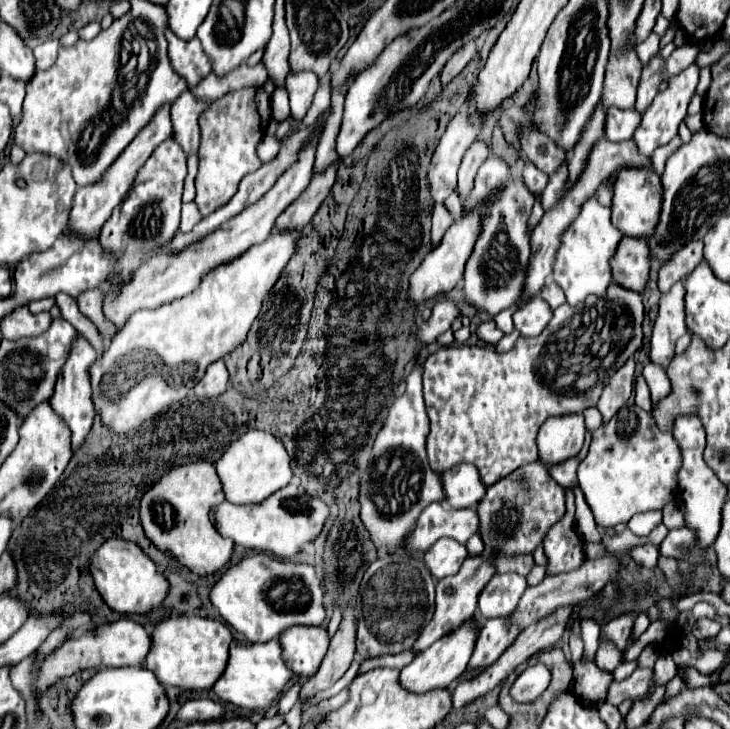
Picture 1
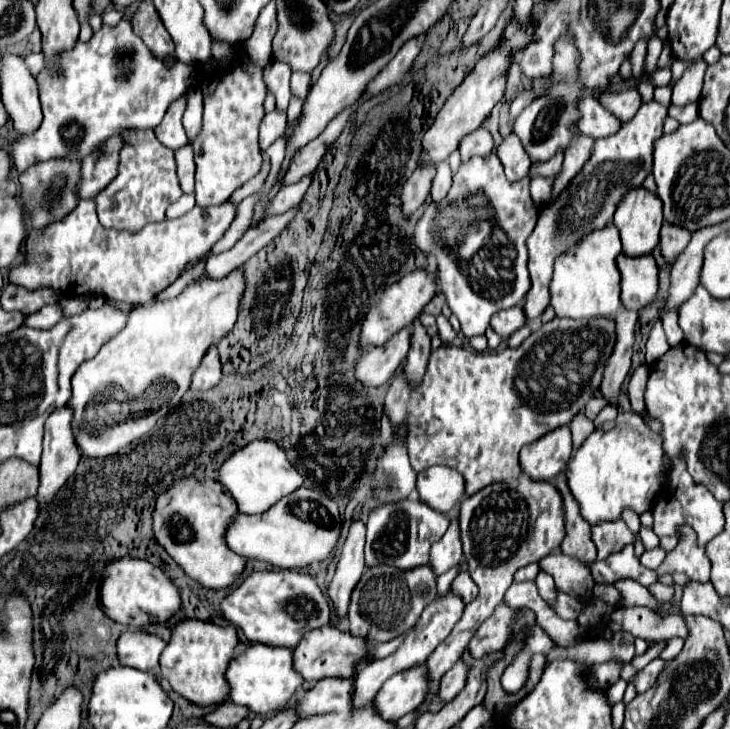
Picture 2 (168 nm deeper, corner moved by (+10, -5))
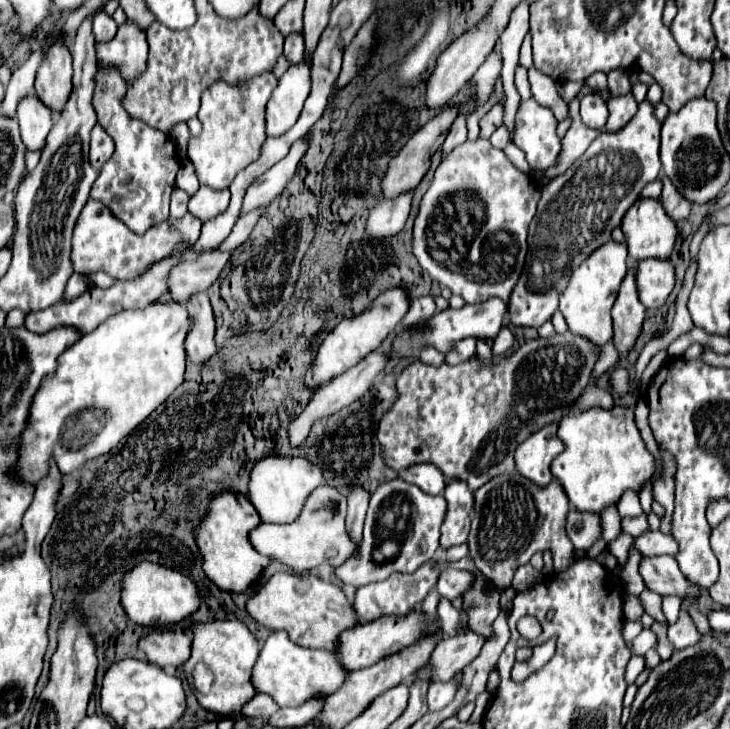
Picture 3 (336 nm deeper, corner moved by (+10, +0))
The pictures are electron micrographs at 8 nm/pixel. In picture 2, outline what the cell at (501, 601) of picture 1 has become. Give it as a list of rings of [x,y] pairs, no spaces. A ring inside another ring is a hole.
[[[460,572],[460,574],[456,576],[456,580],[452,582],[452,590],[458,592],[466,604],[470,604],[470,602],[476,598],[476,584],[474,584],[474,580],[468,576],[468,572]]]

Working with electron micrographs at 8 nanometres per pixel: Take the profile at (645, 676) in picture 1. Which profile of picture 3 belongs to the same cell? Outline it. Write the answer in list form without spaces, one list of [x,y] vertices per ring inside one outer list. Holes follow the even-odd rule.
[[[680,611],[678,621],[668,627],[668,639],[674,643],[676,649],[684,649],[684,647],[694,647],[696,643],[700,643],[702,635],[696,631],[688,613]]]

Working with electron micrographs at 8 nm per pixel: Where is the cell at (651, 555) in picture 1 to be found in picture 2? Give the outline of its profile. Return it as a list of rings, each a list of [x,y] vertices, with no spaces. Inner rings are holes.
[[[622,520],[600,522],[592,526],[592,540],[598,548],[598,560],[606,560],[610,554],[620,552],[624,546],[634,544],[640,536],[634,534]]]

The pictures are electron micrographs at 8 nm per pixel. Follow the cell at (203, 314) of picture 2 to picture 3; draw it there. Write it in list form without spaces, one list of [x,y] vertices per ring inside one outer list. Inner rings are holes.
[[[168,301],[164,305],[148,305],[140,311],[120,311],[118,315],[106,319],[106,323],[96,327],[92,333],[80,337],[80,341],[76,341],[60,355],[56,371],[42,379],[28,411],[28,425],[20,433],[16,467],[10,473],[20,481],[38,485],[38,481],[46,477],[50,461],[58,465],[62,475],[70,475],[78,471],[86,461],[114,449],[120,439],[130,435],[130,431],[134,431],[184,381],[186,333],[188,313],[184,311],[184,305]],[[86,409],[104,411],[104,417],[100,417],[98,433],[82,433],[82,413],[86,413]]]

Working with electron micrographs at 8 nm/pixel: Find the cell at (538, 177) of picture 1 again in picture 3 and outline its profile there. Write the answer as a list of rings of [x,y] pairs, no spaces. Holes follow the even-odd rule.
[[[502,125],[502,127],[498,127],[498,129],[492,133],[490,143],[492,143],[496,149],[502,149],[502,147],[506,147],[506,145],[508,145],[508,131],[506,131],[506,127],[504,127],[504,125]]]

